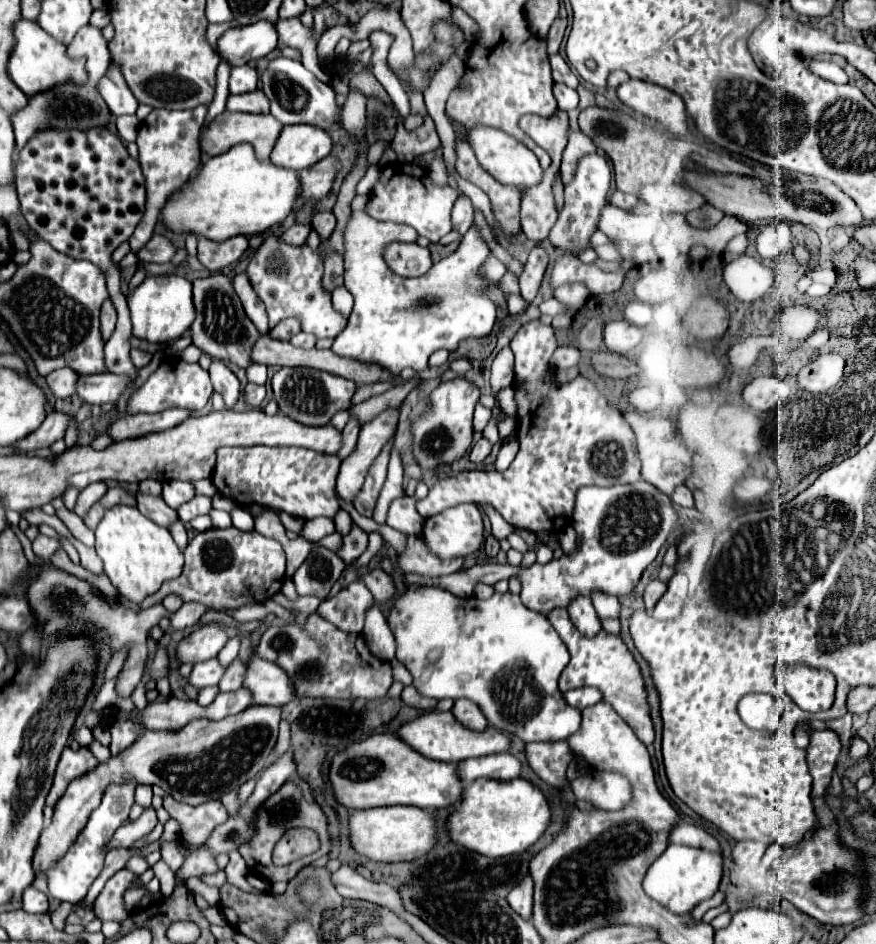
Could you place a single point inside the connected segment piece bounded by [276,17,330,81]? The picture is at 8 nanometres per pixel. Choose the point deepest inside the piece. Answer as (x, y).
(291, 32)

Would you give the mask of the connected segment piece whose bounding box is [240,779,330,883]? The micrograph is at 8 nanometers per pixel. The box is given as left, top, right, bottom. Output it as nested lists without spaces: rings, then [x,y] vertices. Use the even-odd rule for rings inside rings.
[[[290,779],[286,781],[280,791],[276,791],[258,811],[256,811],[256,819],[254,819],[254,825],[258,827],[258,833],[252,837],[250,843],[242,845],[240,847],[240,855],[244,857],[250,873],[254,875],[262,875],[264,879],[268,879],[270,883],[276,883],[276,881],[290,881],[302,867],[306,867],[310,861],[326,855],[330,851],[330,837],[328,837],[328,831],[326,831],[326,815],[322,813],[322,809],[314,803],[314,797],[312,797],[312,789],[302,783],[302,779]],[[290,827],[308,827],[312,831],[316,831],[318,839],[320,839],[320,849],[312,855],[306,857],[304,863],[290,863],[290,865],[284,865],[284,867],[276,867],[272,863],[272,849],[274,845],[278,843],[278,839],[284,835],[286,829]]]

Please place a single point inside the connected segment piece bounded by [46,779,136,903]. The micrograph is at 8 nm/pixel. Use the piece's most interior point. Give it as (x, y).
(68, 881)

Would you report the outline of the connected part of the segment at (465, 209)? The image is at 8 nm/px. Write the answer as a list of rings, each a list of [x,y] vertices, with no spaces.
[[[458,195],[456,199],[452,209],[452,223],[454,223],[454,229],[460,231],[460,235],[464,235],[474,223],[474,205],[466,195]]]

